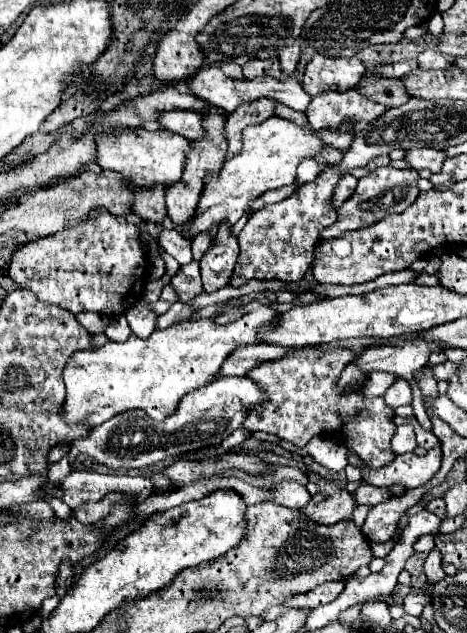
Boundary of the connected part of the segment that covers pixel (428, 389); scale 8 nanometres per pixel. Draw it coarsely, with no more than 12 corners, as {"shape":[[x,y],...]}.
{"shape":[[428,368],[414,378],[424,396],[438,396],[436,380]]}

